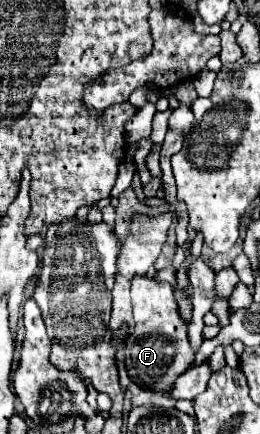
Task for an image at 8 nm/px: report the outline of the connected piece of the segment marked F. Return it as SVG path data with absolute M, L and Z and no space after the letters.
M135 276L131 282L131 302L135 314L133 338L125 348L125 366L131 380L143 390L169 394L177 376L193 364L193 350L187 338L187 324L177 312L173 288L147 276Z

